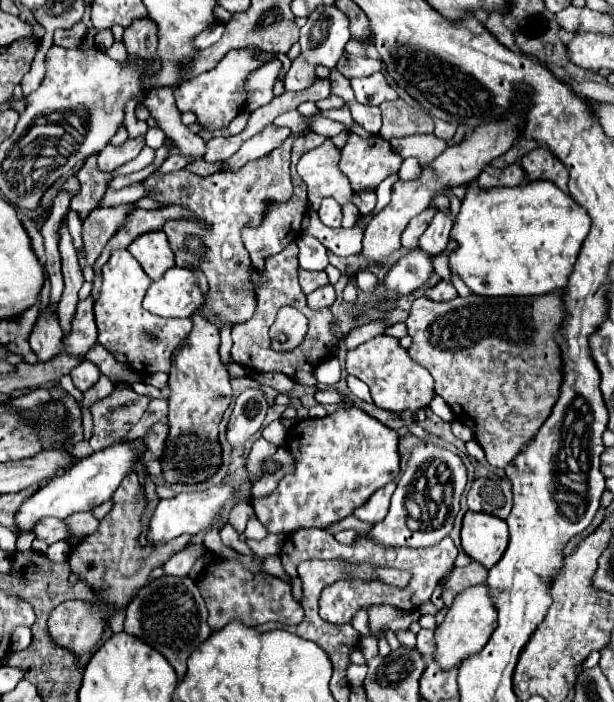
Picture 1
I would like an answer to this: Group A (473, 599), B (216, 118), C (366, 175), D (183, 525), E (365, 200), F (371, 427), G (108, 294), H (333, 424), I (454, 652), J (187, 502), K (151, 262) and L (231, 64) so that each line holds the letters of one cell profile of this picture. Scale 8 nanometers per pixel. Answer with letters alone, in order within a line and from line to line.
A I
B L
C
D J
E
F H
G
K

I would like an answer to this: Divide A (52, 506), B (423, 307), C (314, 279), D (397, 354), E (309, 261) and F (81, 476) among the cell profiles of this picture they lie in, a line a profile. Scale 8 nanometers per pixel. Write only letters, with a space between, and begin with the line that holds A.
A F
B
C
D
E

